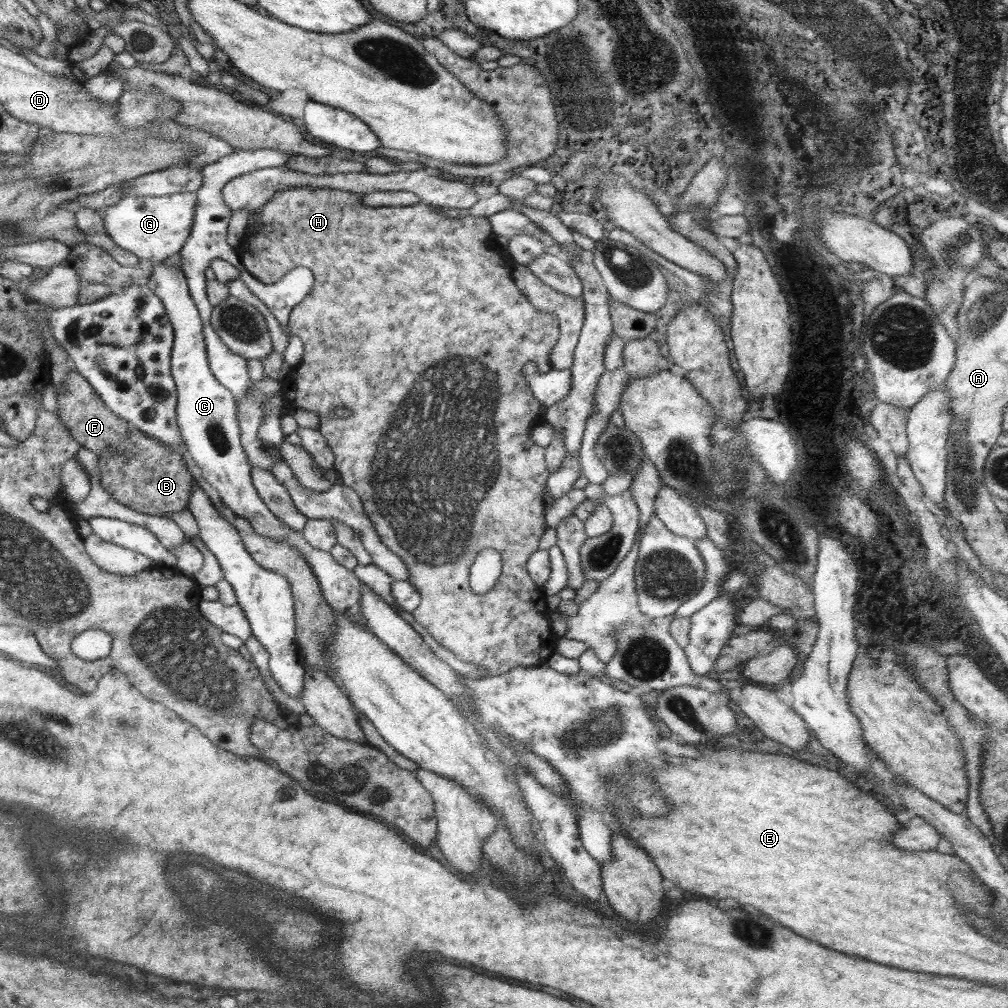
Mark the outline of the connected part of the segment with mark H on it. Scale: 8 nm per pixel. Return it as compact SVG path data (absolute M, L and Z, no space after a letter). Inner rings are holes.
M292 187L274 193L274 196L261 206L261 209L257 214L257 221L251 224L251 229L247 233L244 233L243 240L238 246L239 257L241 258L241 263L244 265L244 268L246 268L254 278L264 284L274 284L275 282L278 282L278 280L287 272L290 272L290 270L296 267L306 267L314 272L314 278L316 278L314 288L310 289L310 294L305 296L300 304L294 306L287 322L287 330L293 335L298 336L298 338L302 340L302 343L304 343L305 348L302 361L292 369L292 373L289 377L282 379L283 385L280 390L281 394L286 401L292 401L290 402L290 406L310 410L310 412L315 412L319 416L320 427L317 430L324 436L330 450L332 450L334 454L333 468L340 473L341 484L350 486L350 488L360 496L361 501L363 502L364 512L373 522L374 528L381 538L381 543L385 544L394 554L397 554L404 561L409 572L407 581L410 584L413 584L420 593L420 604L411 612L411 614L440 644L442 644L442 646L444 646L444 648L453 652L460 660L477 664L483 671L486 671L487 676L490 677L504 674L505 672L512 670L515 666L546 664L547 658L555 652L557 642L560 639L553 634L551 629L552 620L549 618L550 611L547 609L547 597L545 596L545 592L532 580L532 578L530 578L529 572L527 571L527 560L533 552L536 552L539 549L540 537L547 528L545 523L546 505L543 501L543 488L549 477L549 471L547 470L546 461L544 461L545 448L534 444L534 441L530 436L532 427L536 426L536 423L539 422L540 419L544 419L543 414L541 414L540 403L532 394L530 387L526 384L523 377L527 365L533 365L536 373L546 374L551 373L553 370L552 364L550 364L550 355L559 338L559 320L555 314L550 314L549 312L534 308L532 303L522 294L522 291L516 286L515 280L511 275L512 266L515 263L509 254L504 252L499 246L489 247L487 245L488 237L491 237L492 235L494 234L491 229L491 224L486 216L463 216L462 218L459 218L458 216L457 218L452 218L445 214L444 207L433 206L422 201L414 206L369 207L363 203L359 193L326 187ZM336 407L347 408L350 414L346 418L338 418L333 411ZM404 514L418 514L418 518L412 520L412 518L408 518L408 516L404 516ZM487 548L494 550L496 555L500 557L500 571L495 585L488 592L476 594L475 592L472 592L471 586L469 585L469 570L479 552Z

